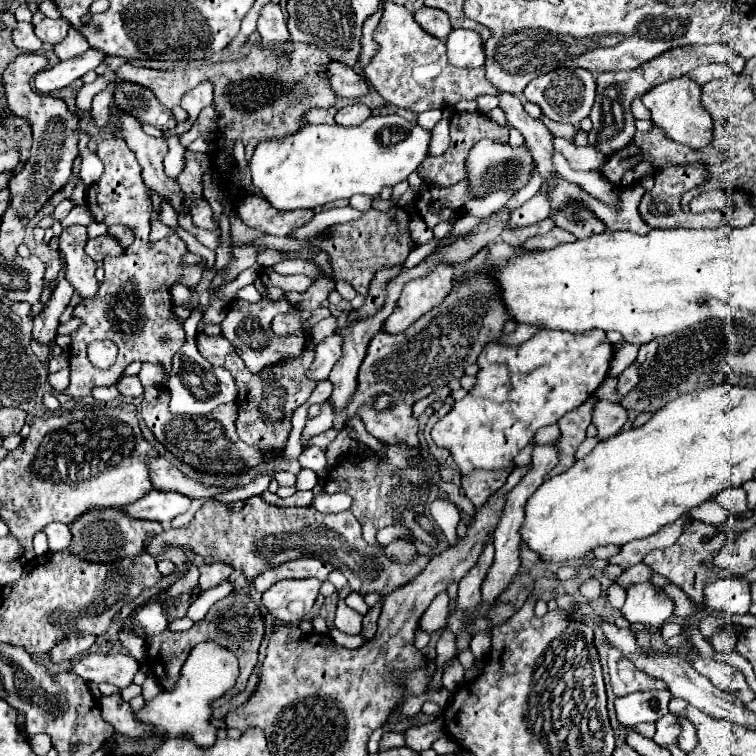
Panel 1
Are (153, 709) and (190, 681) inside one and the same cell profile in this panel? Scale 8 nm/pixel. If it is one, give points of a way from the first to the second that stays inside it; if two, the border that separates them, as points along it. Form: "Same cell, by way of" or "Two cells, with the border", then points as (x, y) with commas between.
Same cell, by way of (188, 693)

